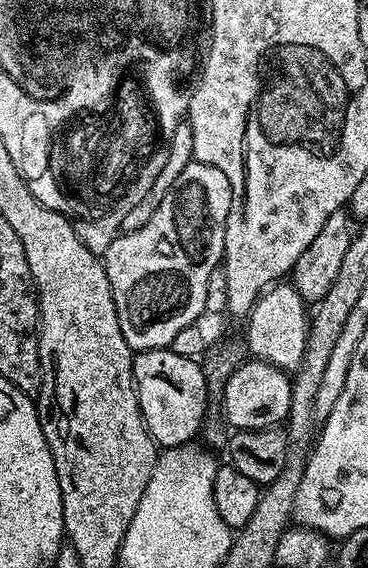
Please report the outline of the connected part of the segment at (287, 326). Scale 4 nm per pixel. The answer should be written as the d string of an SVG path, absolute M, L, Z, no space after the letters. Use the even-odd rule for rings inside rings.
M286 281L271 286L254 304L248 322L244 343L249 354L255 360L270 363L284 372L294 372L304 357L306 338L310 332L308 304L297 288Z

